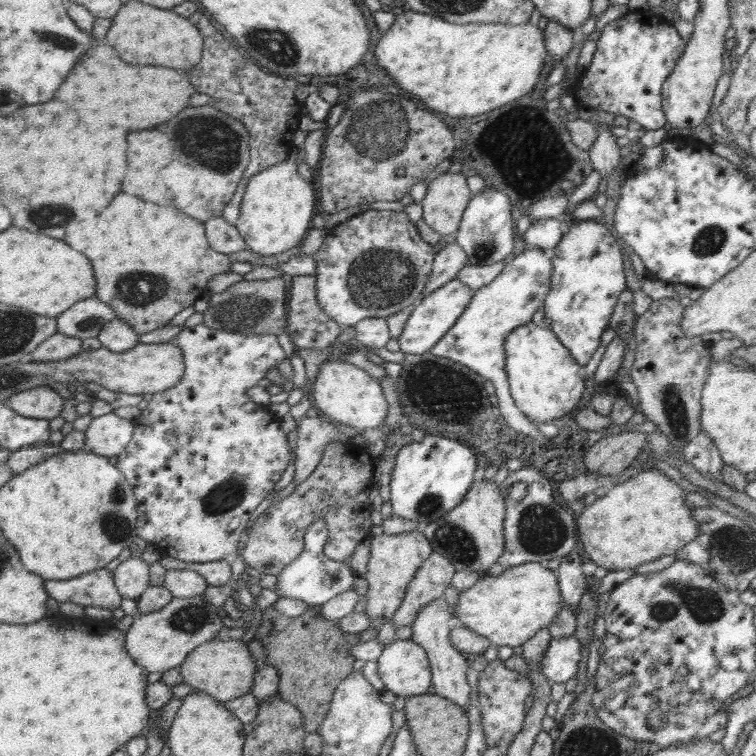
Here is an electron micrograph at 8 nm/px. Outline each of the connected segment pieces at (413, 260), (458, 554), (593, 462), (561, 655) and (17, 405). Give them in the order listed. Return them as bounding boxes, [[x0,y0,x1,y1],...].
[[316,209,434,328],[422,480,505,574],[584,431,648,476],[540,636,582,683],[6,386,64,421]]

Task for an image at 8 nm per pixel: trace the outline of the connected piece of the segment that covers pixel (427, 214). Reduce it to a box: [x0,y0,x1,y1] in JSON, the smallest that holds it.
[420,173,471,237]

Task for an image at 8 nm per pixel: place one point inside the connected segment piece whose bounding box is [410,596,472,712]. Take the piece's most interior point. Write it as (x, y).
(431, 629)

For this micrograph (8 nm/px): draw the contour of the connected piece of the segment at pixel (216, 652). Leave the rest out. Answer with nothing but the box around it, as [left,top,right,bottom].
[180,639,256,703]

